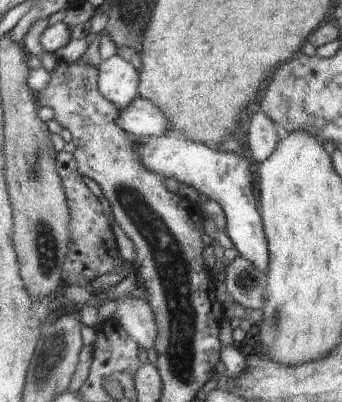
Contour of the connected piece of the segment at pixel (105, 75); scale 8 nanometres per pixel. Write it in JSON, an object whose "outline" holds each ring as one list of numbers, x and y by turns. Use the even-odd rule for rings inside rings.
{"outline":[[116,54,97,67,99,92,118,108,128,107,138,99,139,73,132,64]]}

